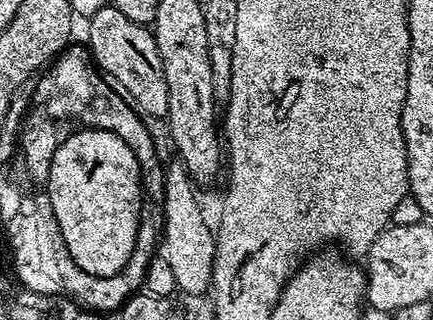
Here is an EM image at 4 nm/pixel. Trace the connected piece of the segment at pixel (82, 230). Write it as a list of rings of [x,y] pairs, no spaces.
[[[78,129],[75,135],[67,134],[54,151],[50,175],[44,180],[44,193],[50,198],[52,213],[56,213],[64,245],[74,264],[84,269],[84,273],[101,279],[120,273],[134,252],[144,202],[142,173],[132,149],[128,149],[128,145],[124,145],[124,141],[111,131]]]

